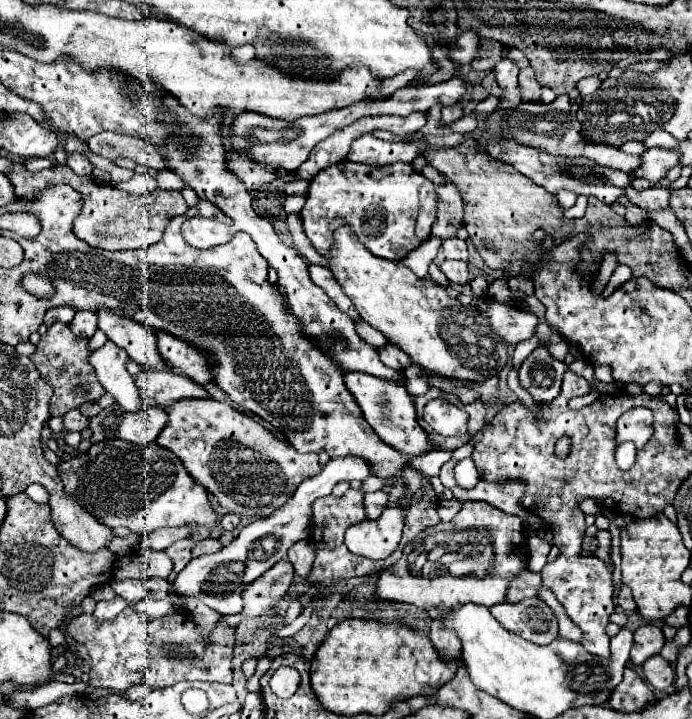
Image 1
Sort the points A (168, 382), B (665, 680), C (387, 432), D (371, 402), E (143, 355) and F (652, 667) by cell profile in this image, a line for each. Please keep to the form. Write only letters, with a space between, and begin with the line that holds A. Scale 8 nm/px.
A
B F
C D
E

